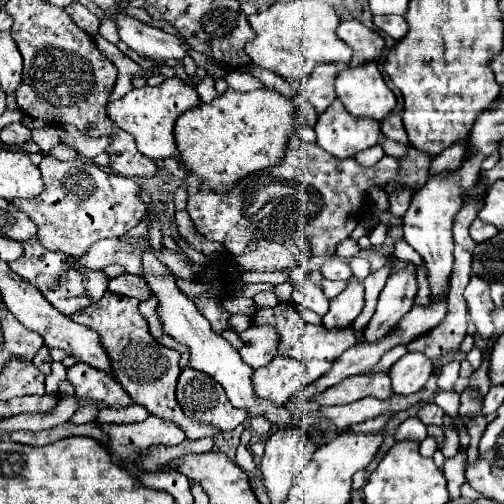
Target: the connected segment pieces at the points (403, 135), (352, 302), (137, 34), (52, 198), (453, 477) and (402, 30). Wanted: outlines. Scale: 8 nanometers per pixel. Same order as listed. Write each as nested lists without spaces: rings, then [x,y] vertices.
[[[393,112],[391,116],[387,116],[387,118],[381,122],[381,132],[383,132],[387,138],[395,140],[395,142],[409,144],[407,132],[405,132],[405,128],[403,128],[403,120],[401,120],[401,116],[395,114],[395,112]]]
[[[349,280],[345,292],[331,300],[329,312],[323,316],[325,328],[349,328],[363,310],[363,286],[357,280]]]
[[[115,14],[121,40],[135,50],[139,56],[149,56],[153,60],[183,60],[189,54],[187,42],[175,34],[169,34],[161,28],[147,26],[125,14]]]
[[[49,155],[43,157],[38,167],[45,190],[31,200],[19,198],[15,204],[35,220],[39,226],[37,236],[49,250],[83,256],[93,242],[123,236],[145,218],[145,206],[137,198],[139,186],[131,178],[105,172],[103,168],[85,160],[59,161]]]
[[[459,446],[459,452],[453,458],[445,458],[443,462],[443,474],[447,478],[447,490],[449,490],[449,500],[457,500],[461,496],[461,484],[467,482],[465,478],[465,466],[467,466],[467,448]]]
[[[373,16],[373,22],[395,40],[401,40],[407,34],[407,22],[403,16]]]

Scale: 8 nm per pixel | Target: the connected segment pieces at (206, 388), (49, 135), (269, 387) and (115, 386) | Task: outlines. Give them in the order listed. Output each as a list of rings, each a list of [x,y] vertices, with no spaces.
[[[183,368],[179,376],[177,402],[185,416],[203,424],[215,424],[221,432],[235,430],[247,418],[247,412],[231,408],[219,382],[193,368]]]
[[[43,126],[43,128],[33,128],[33,142],[41,146],[41,150],[47,154],[53,146],[59,144],[57,130],[55,126]]]
[[[275,356],[267,366],[253,372],[253,384],[259,398],[267,398],[275,406],[285,406],[285,402],[305,386],[303,362]]]
[[[77,362],[67,370],[67,380],[75,386],[75,394],[81,400],[105,404],[109,408],[131,406],[133,400],[123,392],[123,386],[107,372],[99,372],[89,364]]]

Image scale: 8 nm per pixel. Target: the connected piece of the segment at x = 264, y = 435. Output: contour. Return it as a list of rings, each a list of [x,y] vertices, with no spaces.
[[[255,416],[251,418],[251,428],[255,430],[257,436],[261,436],[261,440],[267,440],[271,434],[271,424],[263,418],[263,416]]]

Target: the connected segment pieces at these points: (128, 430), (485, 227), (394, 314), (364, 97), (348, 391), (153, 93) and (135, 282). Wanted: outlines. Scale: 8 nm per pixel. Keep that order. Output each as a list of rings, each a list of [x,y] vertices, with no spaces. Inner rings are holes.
[[[153,414],[139,424],[103,424],[103,432],[107,432],[107,436],[111,438],[111,454],[127,462],[133,462],[139,454],[155,444],[175,446],[187,438],[175,422],[163,420]]]
[[[475,218],[475,222],[469,226],[469,234],[475,242],[485,242],[485,240],[493,238],[495,234],[499,234],[499,230],[493,224],[487,224],[487,222]]]
[[[407,264],[403,270],[393,272],[387,278],[383,292],[379,294],[377,312],[363,332],[363,342],[375,342],[383,338],[411,308],[417,294],[417,264]]]
[[[375,62],[371,64],[363,64],[357,68],[345,68],[339,72],[339,76],[335,78],[335,94],[337,98],[345,104],[345,108],[355,114],[355,116],[369,116],[375,120],[383,120],[387,114],[393,112],[395,108],[395,94],[391,92],[391,88],[385,84],[379,68]]]
[[[385,372],[357,374],[357,376],[345,378],[339,384],[317,394],[315,402],[321,406],[339,406],[339,404],[349,404],[349,402],[361,400],[365,396],[389,398],[391,394],[393,394],[391,392],[391,380]]]
[[[173,76],[173,78],[167,78],[165,82],[161,82],[159,86],[135,88],[129,94],[125,94],[123,98],[109,102],[107,114],[121,130],[129,132],[135,138],[137,150],[141,154],[145,154],[151,160],[161,160],[161,158],[169,158],[177,152],[177,146],[173,140],[175,120],[183,112],[187,112],[195,106],[199,106],[197,90],[189,84],[185,84],[183,80],[179,80],[177,76]]]
[[[133,274],[113,278],[109,282],[109,290],[127,298],[137,298],[137,300],[149,300],[151,296],[151,288],[147,288],[147,282],[143,280],[143,276],[133,276]]]

